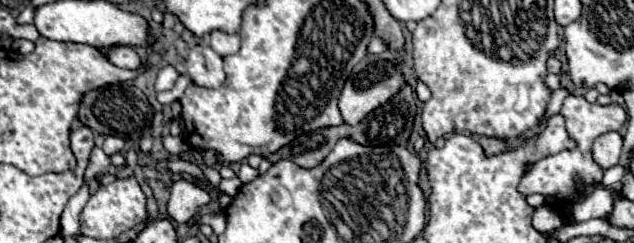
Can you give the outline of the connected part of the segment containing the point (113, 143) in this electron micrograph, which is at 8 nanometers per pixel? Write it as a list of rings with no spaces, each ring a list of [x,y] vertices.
[[[106,137],[106,141],[104,141],[102,149],[104,149],[104,153],[106,153],[106,155],[120,153],[120,151],[124,149],[124,139],[120,139],[120,137]]]

